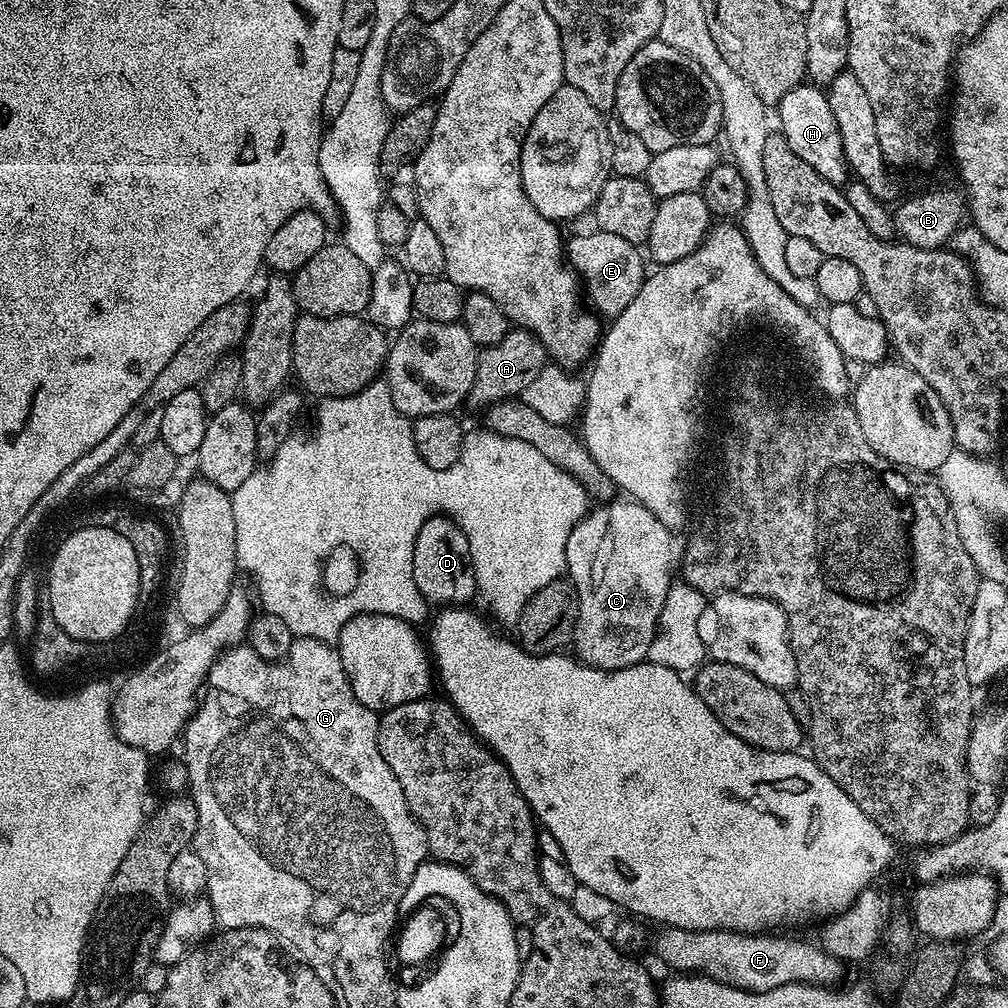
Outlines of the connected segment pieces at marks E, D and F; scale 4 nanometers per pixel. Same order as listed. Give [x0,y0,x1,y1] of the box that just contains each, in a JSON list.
[[566,230,644,318],[414,516,478,606],[652,927,846,992]]

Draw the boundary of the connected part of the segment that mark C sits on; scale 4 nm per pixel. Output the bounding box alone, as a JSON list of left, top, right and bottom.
[566,498,670,672]

